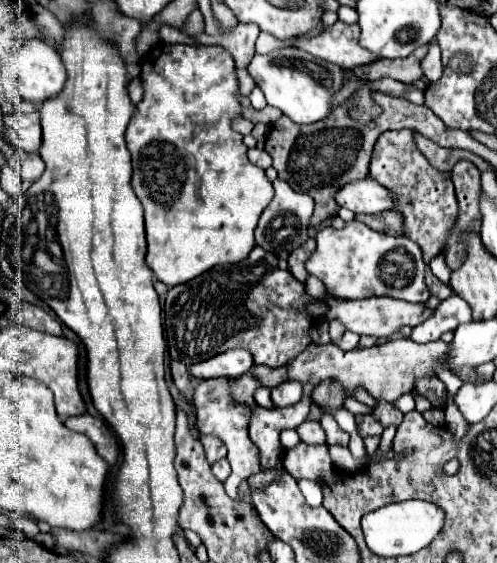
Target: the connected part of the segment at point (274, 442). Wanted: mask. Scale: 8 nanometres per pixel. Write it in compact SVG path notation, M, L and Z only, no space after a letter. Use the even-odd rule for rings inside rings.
M305 385L303 397L299 403L289 405L287 409L263 409L253 407L253 417L249 423L249 437L261 451L261 469L281 469L285 451L281 449L279 433L281 429L293 429L307 419L311 407L311 385Z

